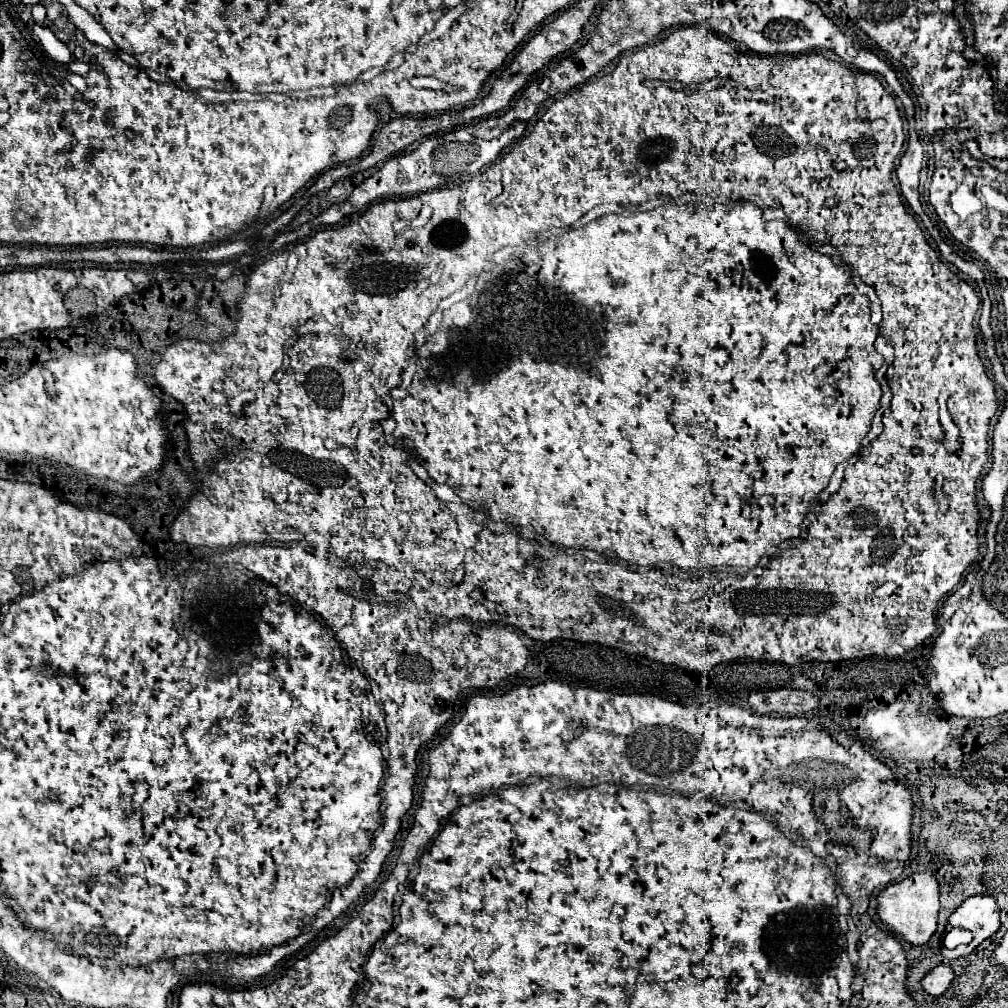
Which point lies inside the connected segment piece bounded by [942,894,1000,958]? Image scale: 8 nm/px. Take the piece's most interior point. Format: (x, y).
(980, 914)

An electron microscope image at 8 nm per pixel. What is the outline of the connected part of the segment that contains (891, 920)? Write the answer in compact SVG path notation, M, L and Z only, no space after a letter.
M930 870L916 872L878 894L878 918L912 946L928 944L928 940L938 928L938 910L940 910L940 884L934 872Z

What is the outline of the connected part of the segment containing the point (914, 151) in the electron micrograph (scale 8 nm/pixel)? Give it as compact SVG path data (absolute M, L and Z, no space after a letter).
M911 131L908 148L896 170L896 176L900 180L900 190L906 200L914 200L918 196L918 176L920 176L922 160L924 160L924 152L919 135L916 131Z

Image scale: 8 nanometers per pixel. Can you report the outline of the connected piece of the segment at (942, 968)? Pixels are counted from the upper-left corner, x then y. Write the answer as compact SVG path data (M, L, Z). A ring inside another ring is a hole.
M940 964L926 974L926 978L922 980L922 988L932 996L942 996L950 988L952 980L954 980L954 970L948 968L946 964Z

